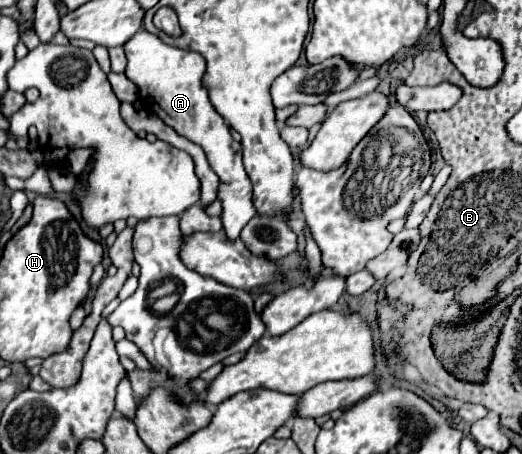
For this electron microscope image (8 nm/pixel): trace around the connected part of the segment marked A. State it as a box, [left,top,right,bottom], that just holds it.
[124,30,256,240]

